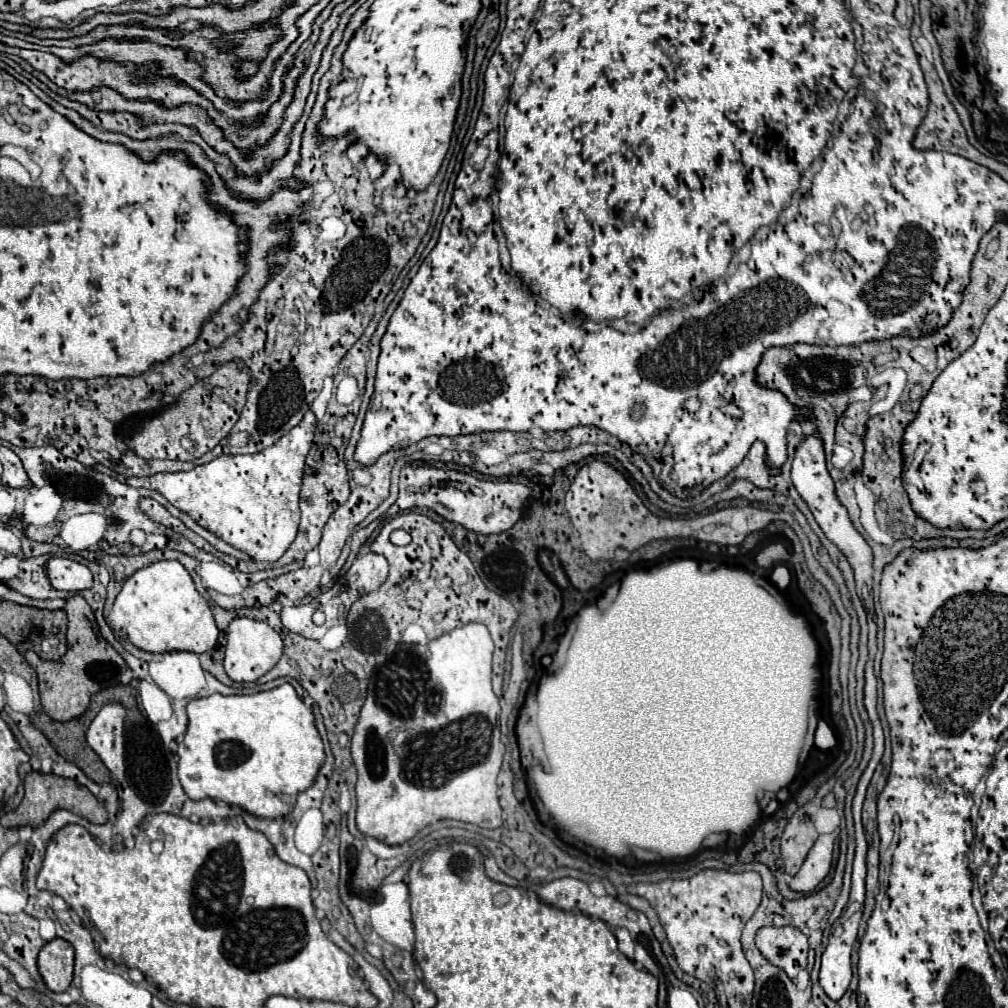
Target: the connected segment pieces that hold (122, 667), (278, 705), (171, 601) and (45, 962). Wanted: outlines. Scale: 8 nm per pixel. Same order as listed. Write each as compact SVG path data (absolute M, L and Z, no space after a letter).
M79 593L67 599L65 613L69 619L67 653L57 661L43 661L33 651L25 653L27 663L35 669L39 679L39 697L43 711L55 721L69 721L83 715L89 707L91 697L105 687L117 685L119 677L127 671L127 663L123 661L123 657L101 637L95 615Z
M289 683L271 691L251 695L221 695L213 693L203 699L193 699L187 705L189 727L179 741L179 781L193 801L221 799L227 805L237 805L255 817L275 819L293 811L301 791L315 783L319 767L325 763L321 735L315 727L313 711L301 701Z
M157 561L133 573L123 583L107 623L119 637L149 653L205 653L215 647L219 635L209 603L197 593L191 575L179 561Z
M53 939L39 951L37 965L47 989L63 993L73 981L73 947L65 939Z

